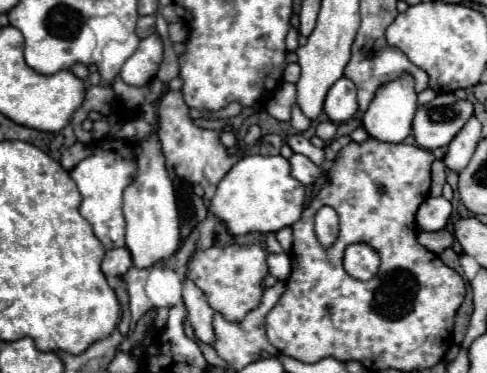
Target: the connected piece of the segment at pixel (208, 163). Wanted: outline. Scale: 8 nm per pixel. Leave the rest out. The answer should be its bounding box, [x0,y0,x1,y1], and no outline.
[158,90,244,250]

